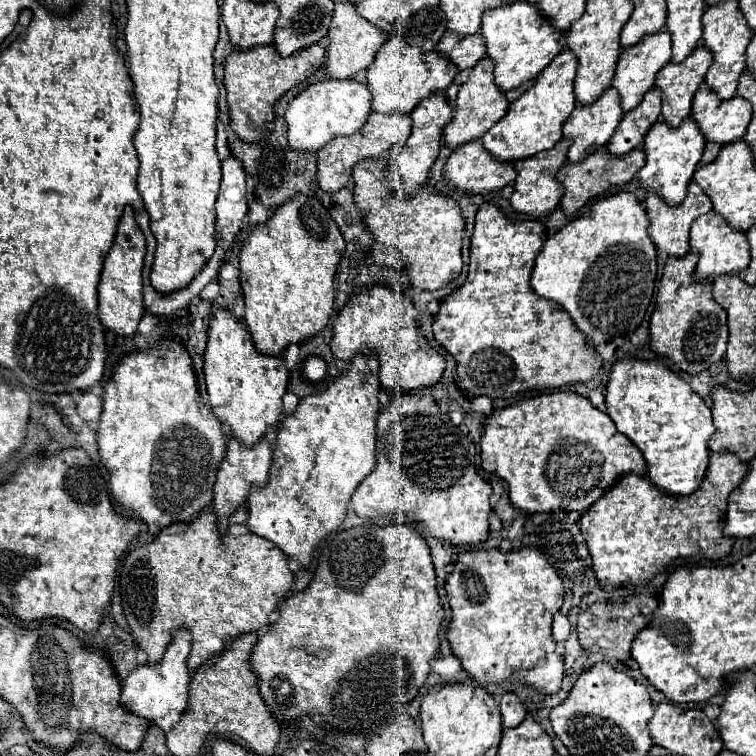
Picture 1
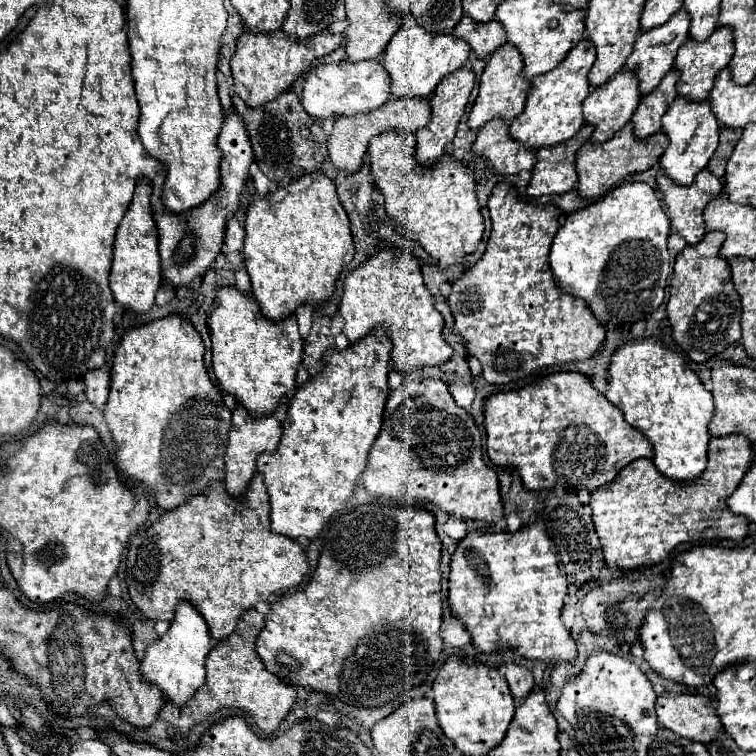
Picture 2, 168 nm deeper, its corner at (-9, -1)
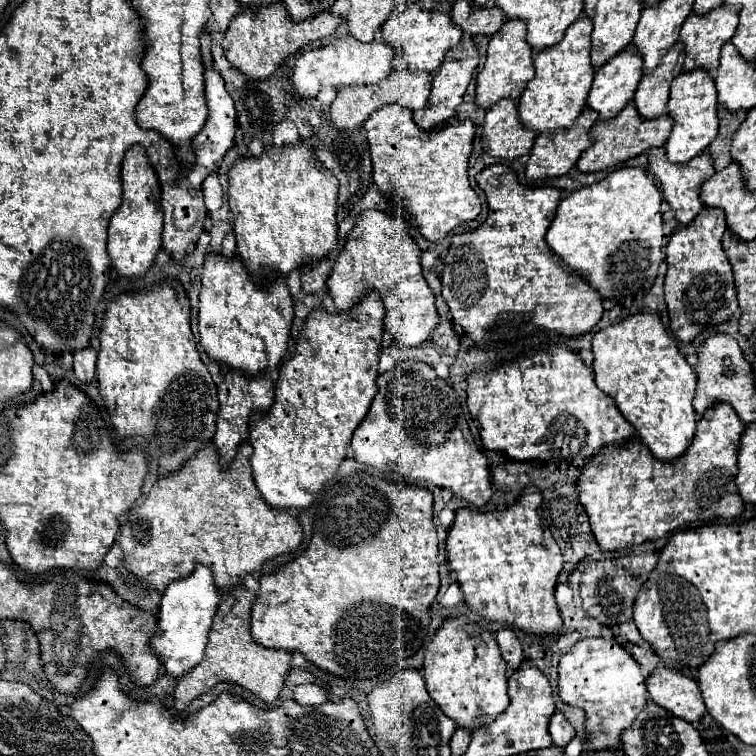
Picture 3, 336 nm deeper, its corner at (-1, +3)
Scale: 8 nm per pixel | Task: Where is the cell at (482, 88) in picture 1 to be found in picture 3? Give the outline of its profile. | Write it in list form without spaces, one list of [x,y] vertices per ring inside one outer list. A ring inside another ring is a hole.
[[[509,19],[505,25],[491,37],[489,47],[487,47],[487,59],[483,69],[477,75],[477,93],[475,93],[475,103],[479,107],[489,109],[501,99],[519,99],[527,83],[535,77],[533,69],[533,51],[525,43],[525,27],[523,21],[519,19]]]

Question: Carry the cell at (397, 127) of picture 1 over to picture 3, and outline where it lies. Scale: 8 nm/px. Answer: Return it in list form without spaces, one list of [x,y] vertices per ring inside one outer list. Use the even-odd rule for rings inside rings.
[[[391,71],[389,77],[383,83],[377,83],[375,87],[345,87],[337,93],[337,99],[331,105],[331,113],[329,119],[333,123],[335,129],[339,131],[355,131],[359,129],[367,117],[391,103],[401,103],[411,111],[423,109],[427,99],[429,99],[429,91],[431,91],[431,75],[425,71]]]

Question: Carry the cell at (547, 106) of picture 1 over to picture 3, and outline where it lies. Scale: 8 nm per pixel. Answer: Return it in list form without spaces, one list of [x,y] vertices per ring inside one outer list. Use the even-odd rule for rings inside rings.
[[[581,15],[567,31],[561,43],[553,45],[551,49],[545,49],[533,57],[535,65],[535,77],[527,83],[527,89],[519,97],[517,111],[519,121],[525,129],[543,133],[543,131],[557,131],[567,129],[575,123],[579,113],[585,107],[587,93],[593,83],[593,67],[589,61],[589,49],[591,49],[591,21]]]

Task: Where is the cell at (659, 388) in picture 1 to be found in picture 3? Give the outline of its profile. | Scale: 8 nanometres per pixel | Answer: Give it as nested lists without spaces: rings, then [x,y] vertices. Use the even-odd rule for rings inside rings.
[[[637,313],[593,337],[593,373],[601,391],[615,399],[621,415],[635,427],[659,461],[675,463],[693,443],[697,415],[691,405],[697,375],[653,313]]]

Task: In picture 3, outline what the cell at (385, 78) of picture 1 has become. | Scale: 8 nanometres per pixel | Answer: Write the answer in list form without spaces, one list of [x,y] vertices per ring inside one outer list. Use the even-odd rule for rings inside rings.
[[[417,3],[405,7],[401,13],[391,15],[383,27],[383,41],[393,47],[395,61],[399,61],[401,69],[409,71],[427,71],[433,73],[441,67],[445,53],[459,43],[463,37],[463,31],[455,25],[451,25],[451,17],[445,13],[431,13],[423,11]]]

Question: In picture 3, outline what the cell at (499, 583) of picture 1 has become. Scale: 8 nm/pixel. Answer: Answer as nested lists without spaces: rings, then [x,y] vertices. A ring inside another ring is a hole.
[[[537,487],[523,491],[517,505],[505,511],[471,511],[459,509],[455,513],[455,523],[447,535],[447,565],[455,573],[455,581],[465,595],[467,607],[477,613],[485,623],[497,623],[501,627],[515,627],[527,635],[541,633],[559,633],[563,627],[557,603],[555,603],[555,585],[557,575],[563,567],[561,549],[555,543],[551,531],[543,527],[537,509],[541,505],[541,493]]]

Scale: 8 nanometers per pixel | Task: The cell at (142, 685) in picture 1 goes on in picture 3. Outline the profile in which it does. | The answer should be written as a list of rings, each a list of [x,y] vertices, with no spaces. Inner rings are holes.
[[[197,565],[193,575],[173,581],[165,589],[161,597],[161,609],[157,615],[157,627],[153,637],[149,639],[149,647],[163,663],[169,677],[179,679],[187,675],[203,659],[209,627],[219,607],[219,601],[221,601],[219,589],[215,587],[213,575],[205,565]]]

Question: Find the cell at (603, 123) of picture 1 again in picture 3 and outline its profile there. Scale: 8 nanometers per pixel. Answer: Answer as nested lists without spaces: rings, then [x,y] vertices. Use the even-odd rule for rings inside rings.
[[[629,47],[597,69],[587,107],[599,113],[599,121],[613,119],[633,99],[643,77],[641,65],[639,53]]]

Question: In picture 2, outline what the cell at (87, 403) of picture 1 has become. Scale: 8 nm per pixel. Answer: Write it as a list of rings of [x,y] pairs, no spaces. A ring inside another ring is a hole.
[[[91,369],[87,375],[83,375],[83,381],[89,403],[93,403],[97,409],[103,409],[109,395],[109,375],[101,369]]]

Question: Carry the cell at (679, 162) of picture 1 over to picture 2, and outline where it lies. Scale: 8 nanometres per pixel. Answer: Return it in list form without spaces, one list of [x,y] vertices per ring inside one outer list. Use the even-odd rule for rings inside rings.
[[[675,97],[675,101],[669,105],[667,113],[663,115],[663,131],[669,137],[669,147],[659,159],[661,169],[665,175],[669,175],[679,185],[691,185],[695,175],[707,167],[711,155],[717,149],[719,143],[719,123],[715,119],[715,113],[711,111],[711,105],[705,101],[687,101],[683,97]]]

